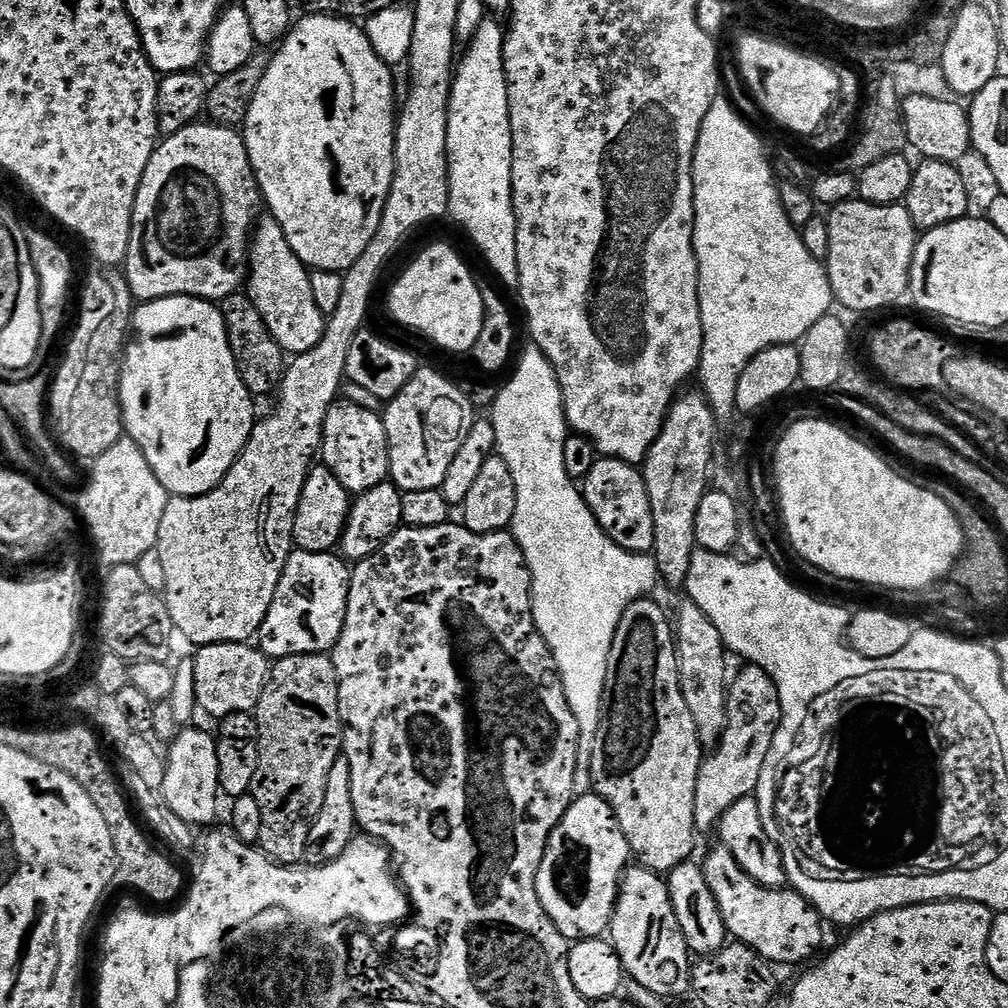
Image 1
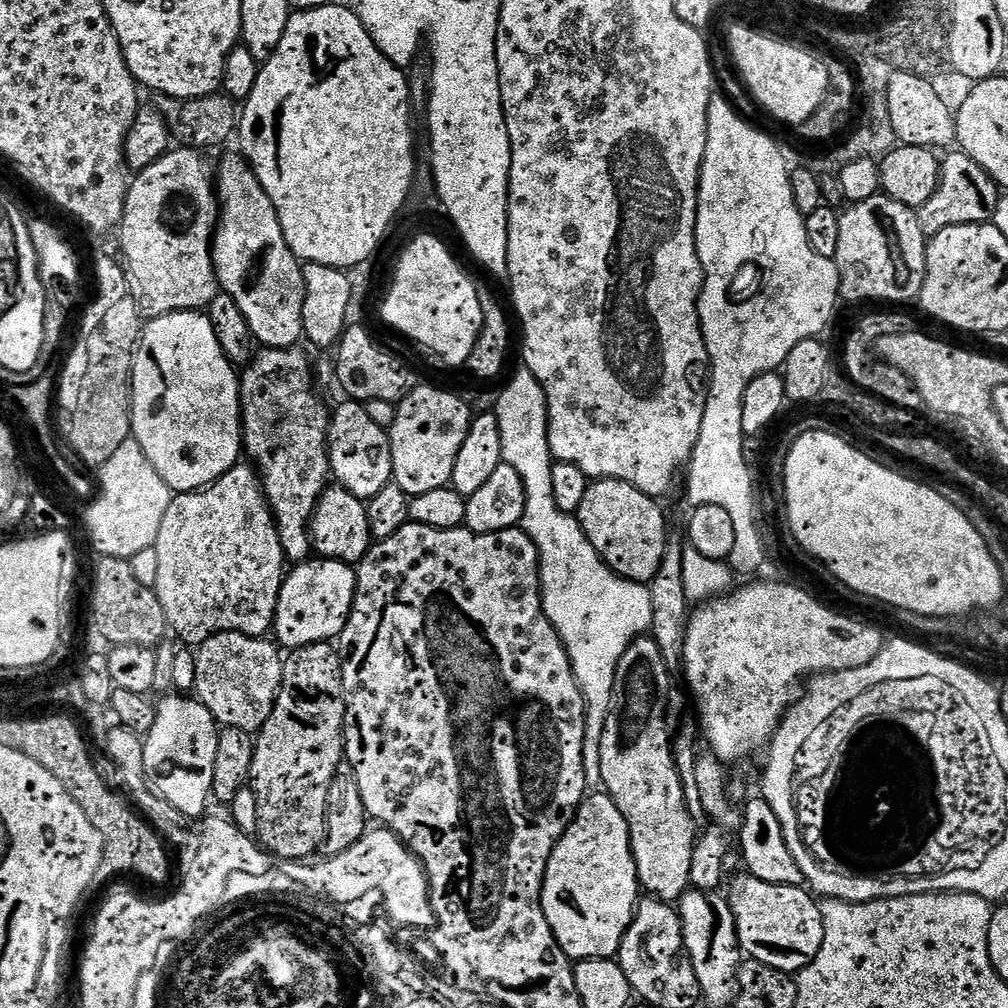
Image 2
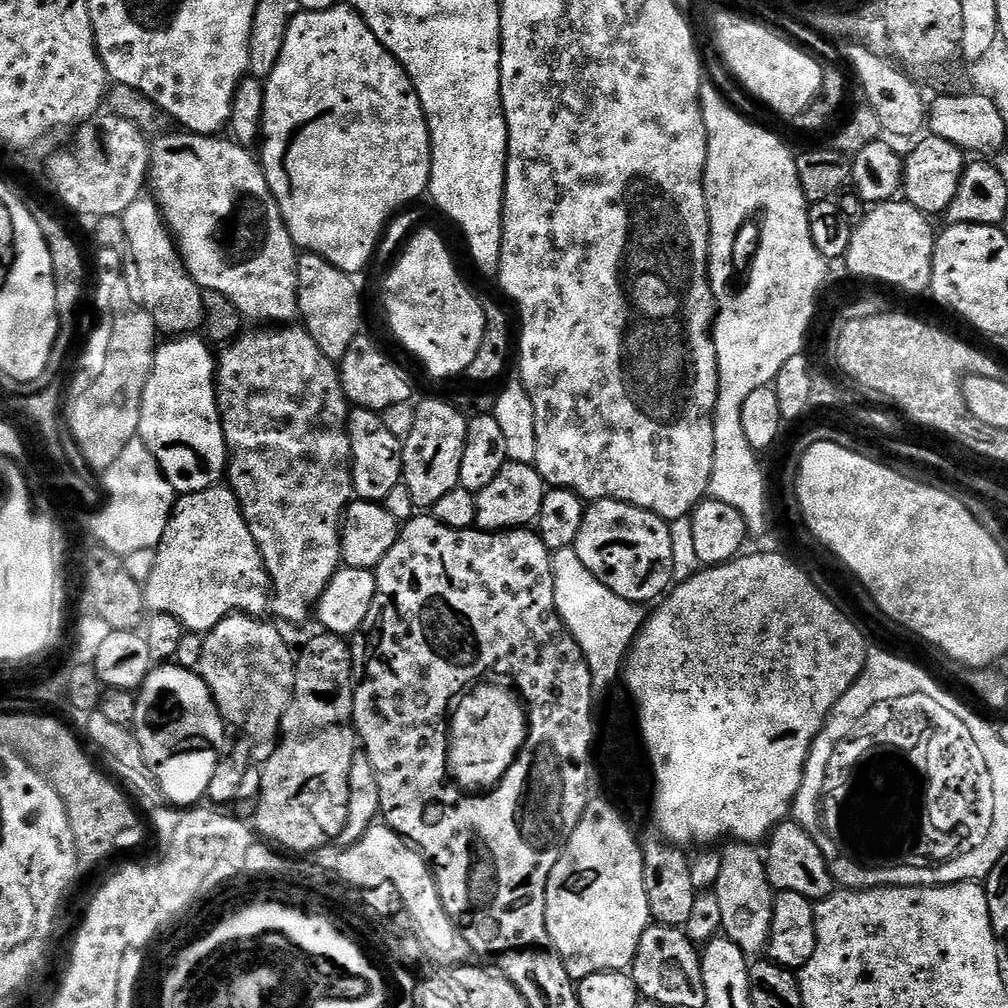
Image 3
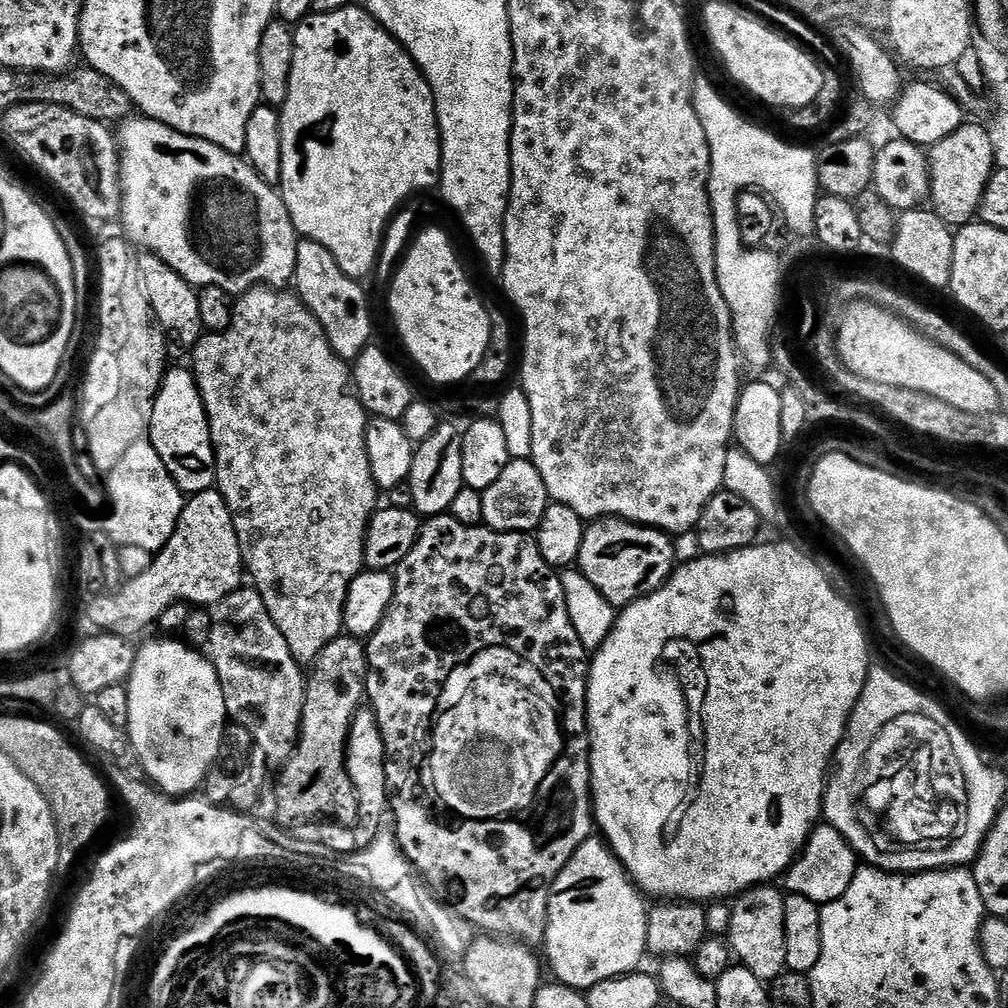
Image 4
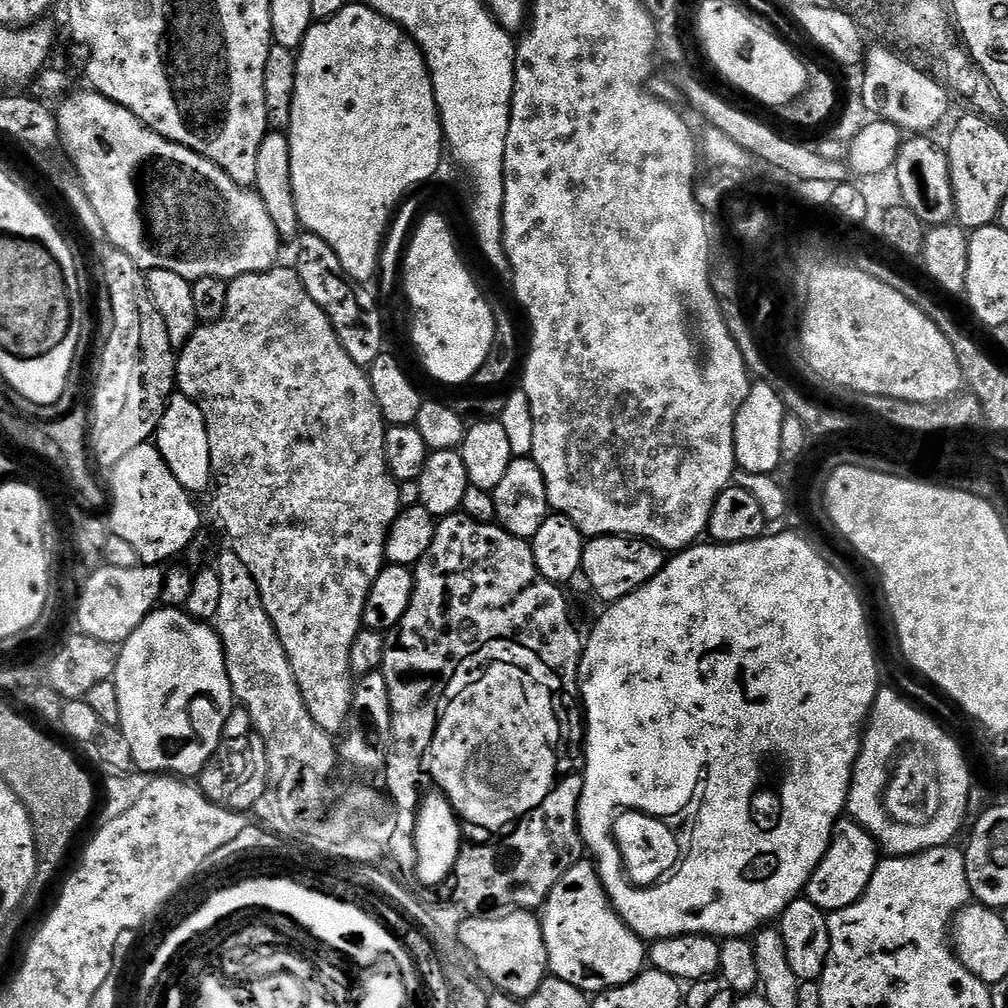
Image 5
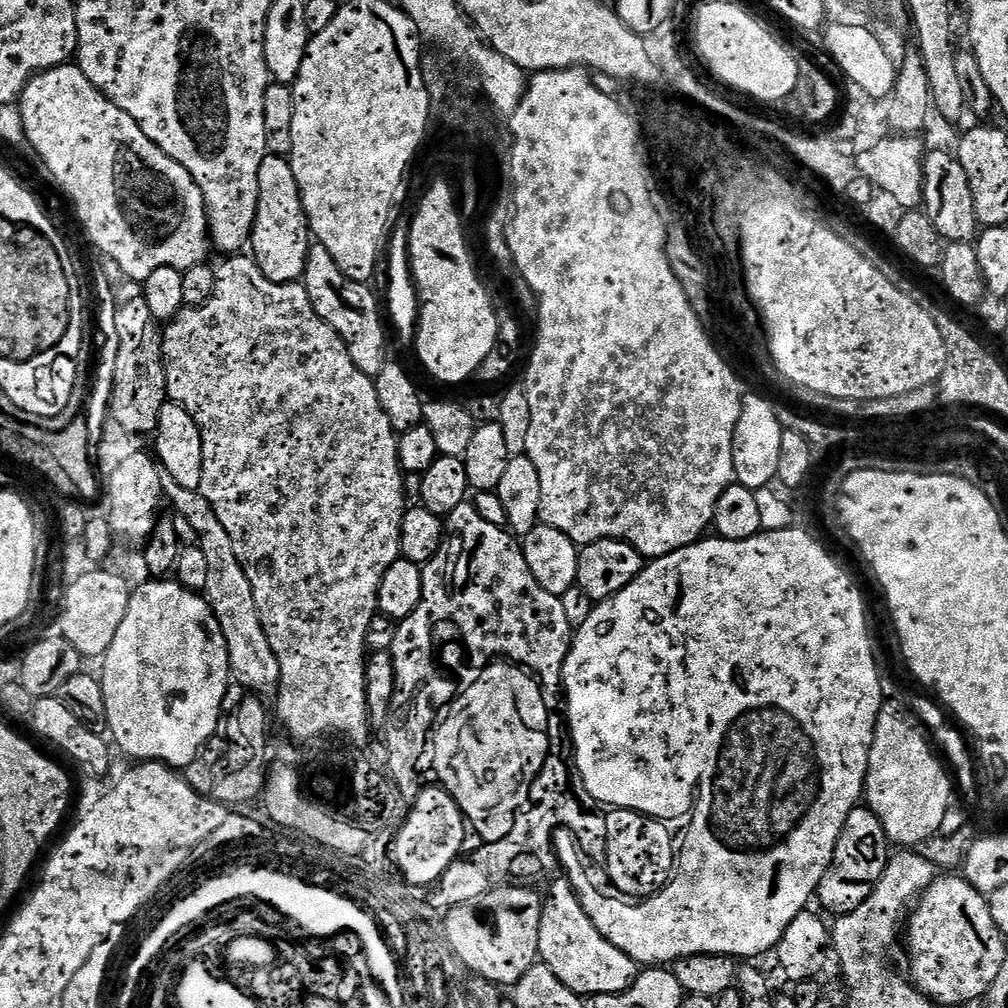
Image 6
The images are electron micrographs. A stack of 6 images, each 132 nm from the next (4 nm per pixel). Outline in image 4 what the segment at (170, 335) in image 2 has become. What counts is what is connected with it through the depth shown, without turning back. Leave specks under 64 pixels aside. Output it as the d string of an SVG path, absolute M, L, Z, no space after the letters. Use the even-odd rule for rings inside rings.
M169 367L154 402L154 414L147 439L158 452L174 482L185 494L209 491L216 483L216 451L208 425L208 415L196 385L195 375L187 367Z

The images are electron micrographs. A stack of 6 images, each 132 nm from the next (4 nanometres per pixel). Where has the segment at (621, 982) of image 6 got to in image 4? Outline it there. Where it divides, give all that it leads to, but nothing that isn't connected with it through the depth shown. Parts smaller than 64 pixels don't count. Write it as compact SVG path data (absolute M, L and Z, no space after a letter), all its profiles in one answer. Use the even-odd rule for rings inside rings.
M589 838L582 846L578 846L574 858L566 862L550 894L548 925L542 951L548 955L548 964L556 975L553 977L567 988L587 990L598 986L598 982L615 980L618 976L627 976L637 971L641 967L640 959L645 959L646 956L647 921L645 897L616 857L616 853L603 839Z

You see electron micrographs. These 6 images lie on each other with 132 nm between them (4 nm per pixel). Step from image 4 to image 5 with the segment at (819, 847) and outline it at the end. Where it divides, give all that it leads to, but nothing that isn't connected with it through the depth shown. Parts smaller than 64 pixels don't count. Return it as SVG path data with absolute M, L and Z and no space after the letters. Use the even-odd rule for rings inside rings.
M841 818L834 826L830 846L822 862L818 862L818 870L814 870L810 882L804 887L803 895L826 914L846 910L846 906L854 906L854 902L866 894L866 886L870 886L870 878L874 878L874 870L881 859L881 849L872 833L857 820Z

